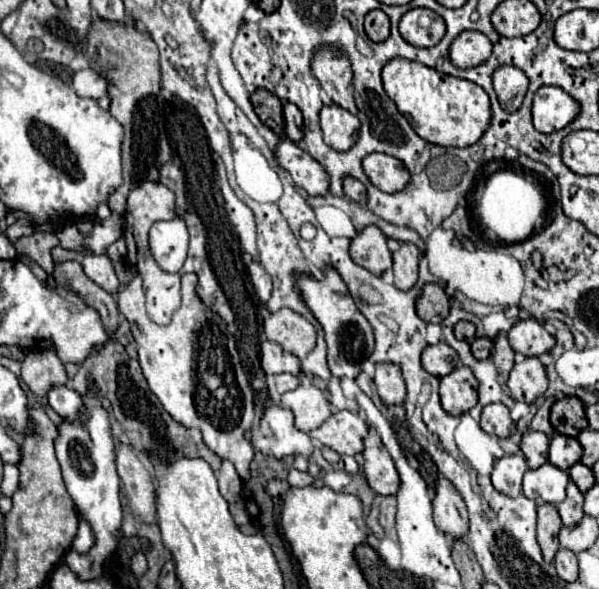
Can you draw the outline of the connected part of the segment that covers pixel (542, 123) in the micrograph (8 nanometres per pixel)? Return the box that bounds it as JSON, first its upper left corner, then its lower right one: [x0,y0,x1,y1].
[533,86,579,134]

